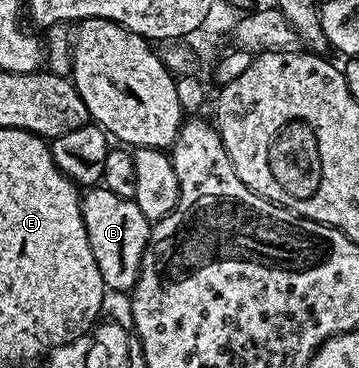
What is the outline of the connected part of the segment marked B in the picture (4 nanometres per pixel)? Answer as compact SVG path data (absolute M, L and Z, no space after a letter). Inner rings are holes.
M92 186L83 193L80 201L82 222L86 226L86 238L90 238L90 250L102 274L105 289L127 293L136 285L140 273L142 254L148 245L150 221L142 210L138 210L135 200L118 198L110 189Z

